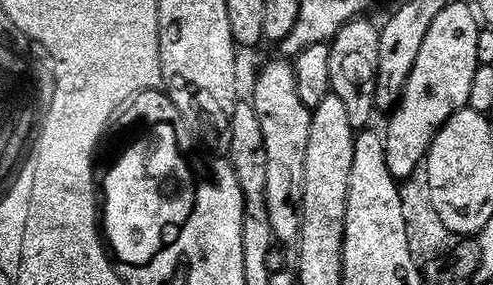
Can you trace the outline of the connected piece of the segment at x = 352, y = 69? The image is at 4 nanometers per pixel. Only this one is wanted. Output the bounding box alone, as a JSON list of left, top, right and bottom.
[329,18,379,130]

